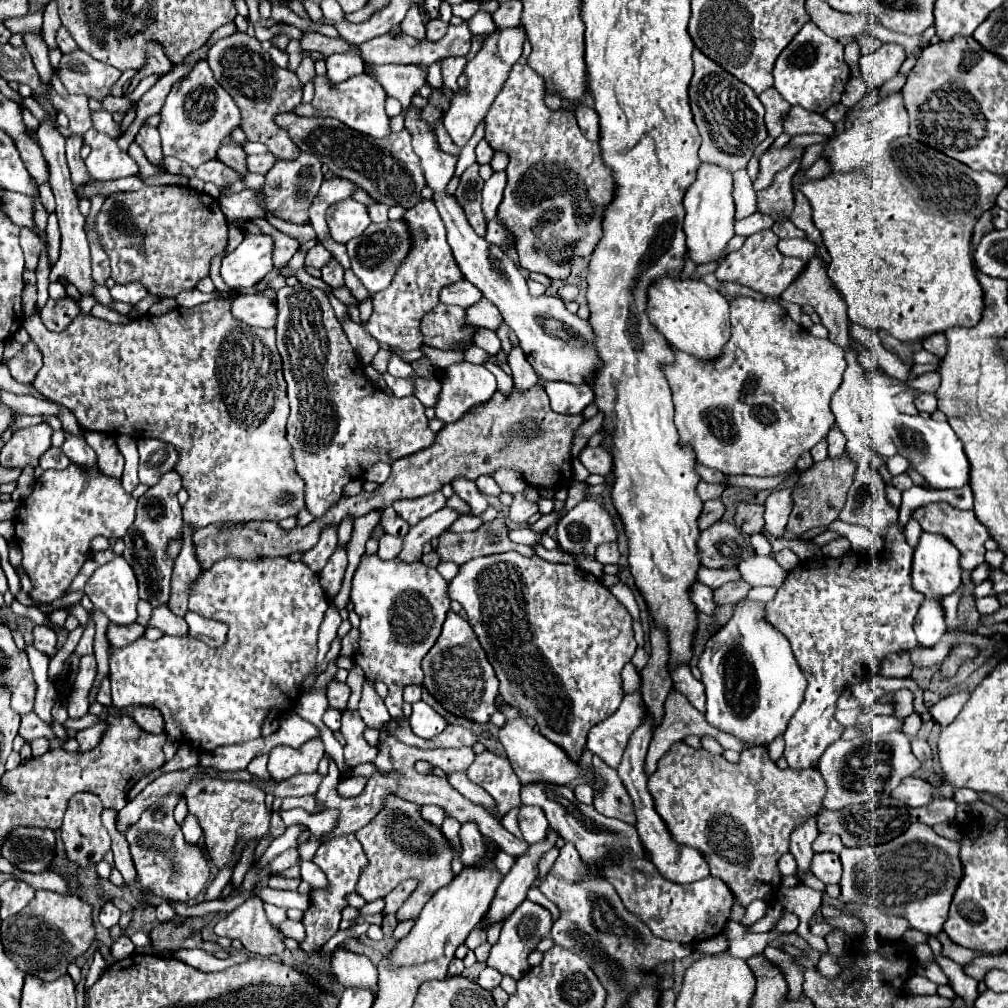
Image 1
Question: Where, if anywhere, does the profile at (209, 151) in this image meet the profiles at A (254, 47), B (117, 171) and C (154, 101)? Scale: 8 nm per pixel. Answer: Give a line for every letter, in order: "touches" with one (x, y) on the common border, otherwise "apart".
A: touches (224, 90)
B: apart
C: touches (172, 87)

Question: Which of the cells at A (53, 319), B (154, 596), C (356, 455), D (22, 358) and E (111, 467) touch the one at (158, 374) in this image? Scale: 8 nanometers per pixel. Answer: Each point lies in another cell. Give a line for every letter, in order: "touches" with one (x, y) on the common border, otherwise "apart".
A: touches (56, 331)
B: touches (179, 475)
C: touches (288, 417)
D: touches (41, 358)
E: touches (98, 432)

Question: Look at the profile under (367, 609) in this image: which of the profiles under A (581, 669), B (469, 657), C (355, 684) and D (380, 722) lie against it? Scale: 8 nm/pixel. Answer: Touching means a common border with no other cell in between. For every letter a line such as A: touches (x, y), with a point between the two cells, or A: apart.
A: touches (447, 591)
B: touches (432, 647)
C: touches (360, 668)
D: touches (386, 709)

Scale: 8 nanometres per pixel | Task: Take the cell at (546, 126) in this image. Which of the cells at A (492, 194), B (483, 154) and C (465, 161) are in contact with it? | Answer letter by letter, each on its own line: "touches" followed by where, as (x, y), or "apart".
A: touches (502, 194)
B: touches (489, 144)
C: touches (484, 127)

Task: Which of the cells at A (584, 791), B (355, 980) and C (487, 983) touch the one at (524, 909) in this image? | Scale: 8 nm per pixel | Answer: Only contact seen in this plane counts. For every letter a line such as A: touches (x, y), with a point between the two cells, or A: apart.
A: apart
B: apart
C: touches (494, 969)

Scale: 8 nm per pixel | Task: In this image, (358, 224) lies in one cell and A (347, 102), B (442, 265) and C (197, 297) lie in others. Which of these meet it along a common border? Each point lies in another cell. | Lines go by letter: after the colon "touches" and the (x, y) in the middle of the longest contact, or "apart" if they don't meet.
A: apart
B: apart
C: apart

